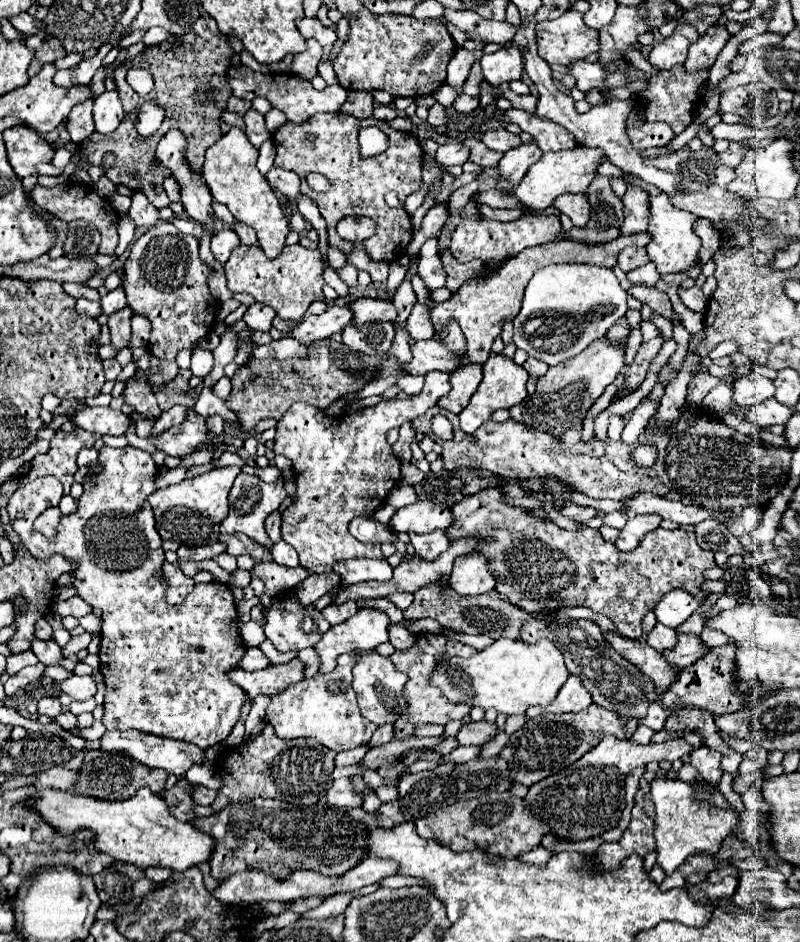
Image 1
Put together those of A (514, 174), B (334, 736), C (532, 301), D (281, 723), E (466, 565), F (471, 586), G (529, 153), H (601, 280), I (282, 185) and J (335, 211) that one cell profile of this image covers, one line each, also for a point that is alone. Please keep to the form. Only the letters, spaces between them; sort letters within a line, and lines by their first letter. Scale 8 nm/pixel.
A G
B D
C H
E F
I
J

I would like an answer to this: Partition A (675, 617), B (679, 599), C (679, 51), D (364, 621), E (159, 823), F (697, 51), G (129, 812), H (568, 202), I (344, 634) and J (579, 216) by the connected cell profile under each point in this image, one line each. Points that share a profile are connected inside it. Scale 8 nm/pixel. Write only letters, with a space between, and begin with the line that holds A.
A B
C
D I
E G
F
H J

